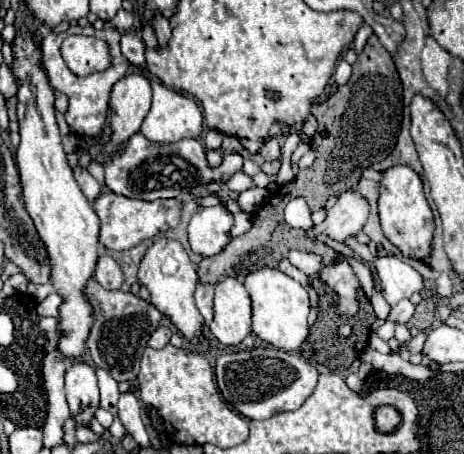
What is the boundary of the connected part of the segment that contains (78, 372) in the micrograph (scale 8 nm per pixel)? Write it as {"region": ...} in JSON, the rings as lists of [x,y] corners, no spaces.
{"region":[[[82,358],[72,360],[72,364],[66,370],[64,388],[66,388],[66,400],[70,406],[70,412],[76,414],[76,420],[82,426],[84,422],[88,422],[88,418],[92,418],[92,414],[96,412],[96,406],[98,406],[100,392],[98,392],[98,380],[96,380],[94,366],[84,362]]]}

